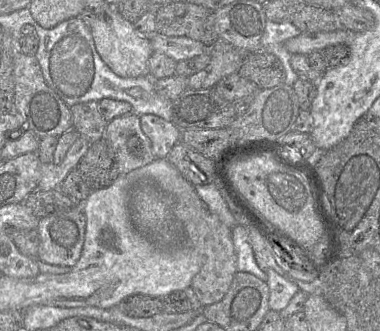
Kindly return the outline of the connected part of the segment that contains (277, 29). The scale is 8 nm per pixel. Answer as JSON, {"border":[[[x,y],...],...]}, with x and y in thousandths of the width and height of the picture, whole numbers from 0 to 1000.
{"border":[[[700,63],[697,91],[684,124],[684,148],[700,160],[724,166],[742,190],[750,208],[750,248],[755,257],[771,260],[787,230],[766,202],[766,172],[747,130],[795,97],[779,85],[766,66],[721,69]]]}

